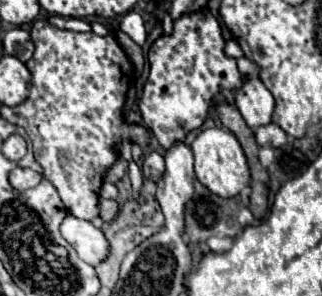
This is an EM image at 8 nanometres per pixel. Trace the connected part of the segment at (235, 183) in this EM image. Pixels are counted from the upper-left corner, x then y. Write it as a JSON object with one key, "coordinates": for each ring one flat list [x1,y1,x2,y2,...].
{"coordinates":[[217,126,201,130,199,136,193,140,191,150,195,156,195,176,213,194,217,194,221,198,233,198,249,184,251,178,249,178,249,166,247,166,245,154,243,154,241,144,237,142,235,134,231,134,229,130,217,128]]}

